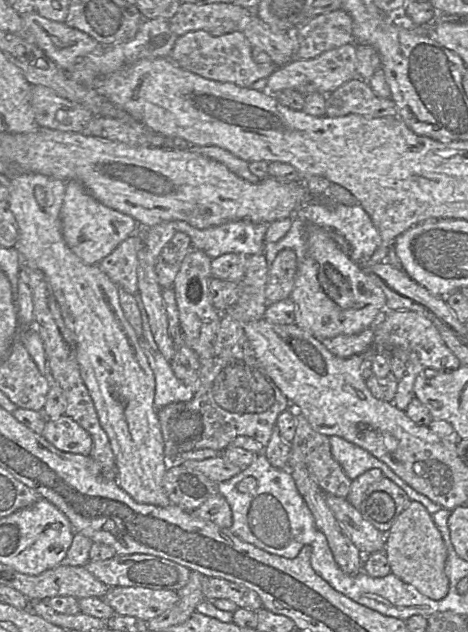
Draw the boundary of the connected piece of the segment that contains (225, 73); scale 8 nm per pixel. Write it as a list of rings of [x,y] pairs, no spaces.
[[[191,31],[177,38],[169,58],[178,66],[201,77],[230,82],[244,88],[261,78],[268,78],[277,67],[273,63],[257,64],[252,58],[253,47],[241,31],[214,36],[207,31]]]

